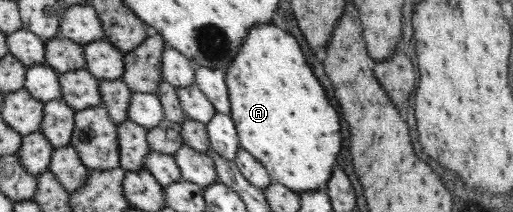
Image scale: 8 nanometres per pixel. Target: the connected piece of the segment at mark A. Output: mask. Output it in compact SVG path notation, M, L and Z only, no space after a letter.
M273 22L259 24L257 28L253 26L253 28L247 32L247 36L245 36L245 40L243 40L243 44L241 44L241 48L239 48L238 56L226 70L225 80L227 83L227 93L229 93L229 102L231 103L231 118L237 129L237 138L239 139L240 146L263 163L272 181L286 186L295 194L299 195L301 192L311 192L311 190L325 190L327 182L329 182L329 178L331 178L333 166L337 164L337 156L339 156L339 152L341 152L341 142L343 142L343 136L341 136L341 120L339 120L339 112L337 112L337 109L331 108L331 102L329 102L329 98L327 98L327 94L325 94L325 89L319 84L319 79L313 74L309 64L305 61L305 56L303 56L303 52L301 52L301 48L295 37L293 37L289 31L286 31L285 28L281 29L277 27Z

